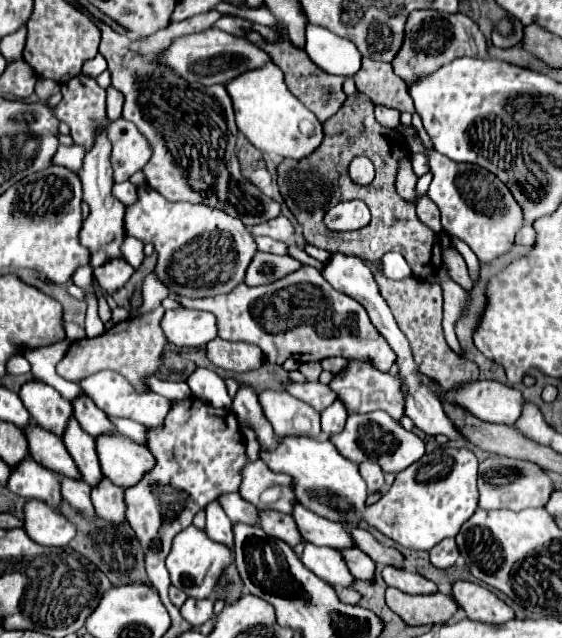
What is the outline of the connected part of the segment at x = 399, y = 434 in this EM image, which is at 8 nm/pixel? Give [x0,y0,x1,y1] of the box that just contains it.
[329,411,425,473]

